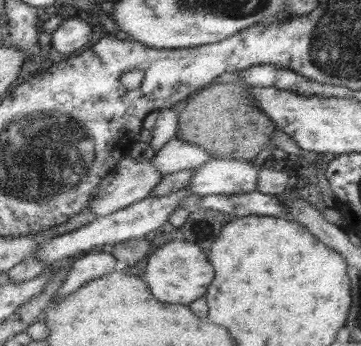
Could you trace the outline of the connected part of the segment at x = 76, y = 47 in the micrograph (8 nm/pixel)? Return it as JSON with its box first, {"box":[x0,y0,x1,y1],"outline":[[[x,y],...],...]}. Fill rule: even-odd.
{"box":[52,17,95,57],"outline":[[[79,17],[63,20],[52,33],[55,51],[60,52],[64,57],[78,53],[84,45],[90,43],[94,33],[92,26],[95,25],[82,21]]]}

